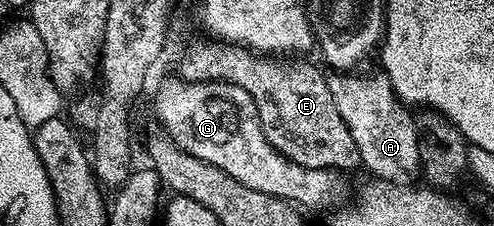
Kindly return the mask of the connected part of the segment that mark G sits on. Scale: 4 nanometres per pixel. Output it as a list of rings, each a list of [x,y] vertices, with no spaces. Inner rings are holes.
[[[173,78],[166,80],[158,88],[158,97],[154,100],[154,108],[158,111],[158,120],[167,136],[174,140],[188,154],[232,174],[238,182],[252,190],[260,190],[260,194],[272,194],[281,200],[293,202],[299,209],[330,208],[338,204],[346,196],[346,184],[337,171],[328,168],[305,168],[280,154],[268,142],[262,129],[260,114],[256,110],[256,102],[248,90],[239,84],[231,84],[221,80],[184,80]]]

